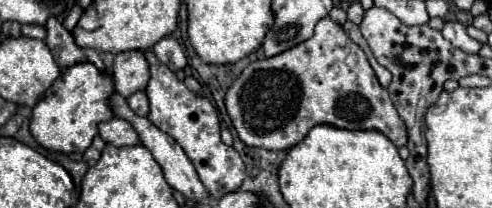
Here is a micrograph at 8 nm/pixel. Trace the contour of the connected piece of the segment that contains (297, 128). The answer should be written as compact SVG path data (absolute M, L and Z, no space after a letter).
M331 17L317 23L311 39L275 57L249 63L227 89L225 107L241 141L269 151L293 147L319 123L343 129L377 129L397 147L407 145L407 127L379 85L363 49Z

